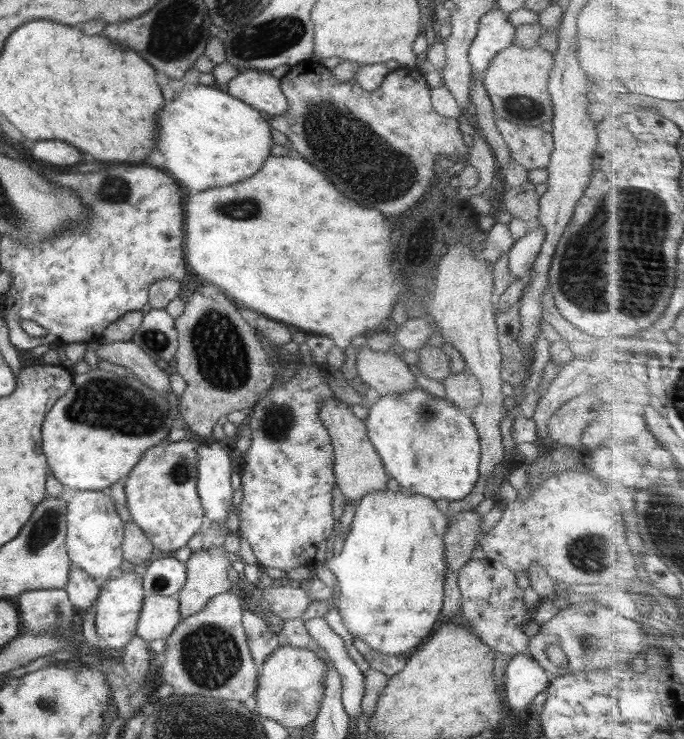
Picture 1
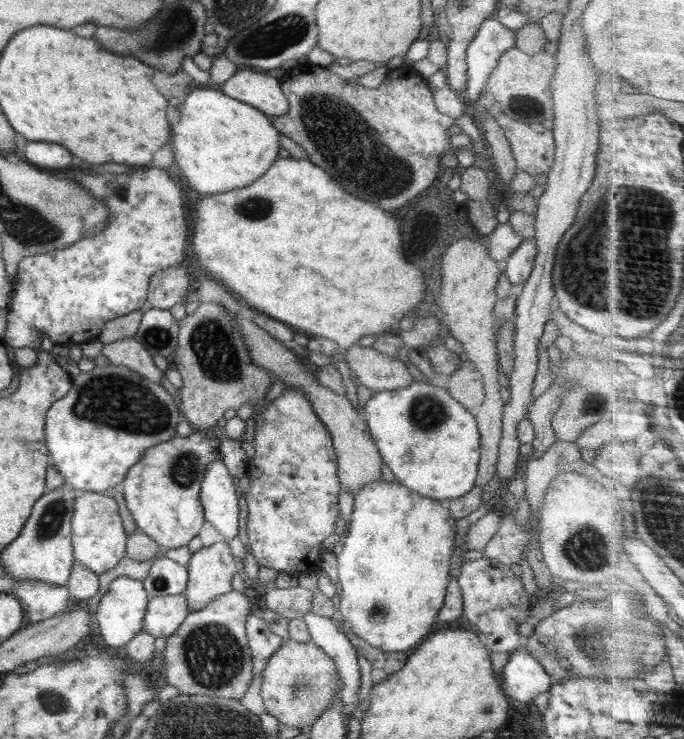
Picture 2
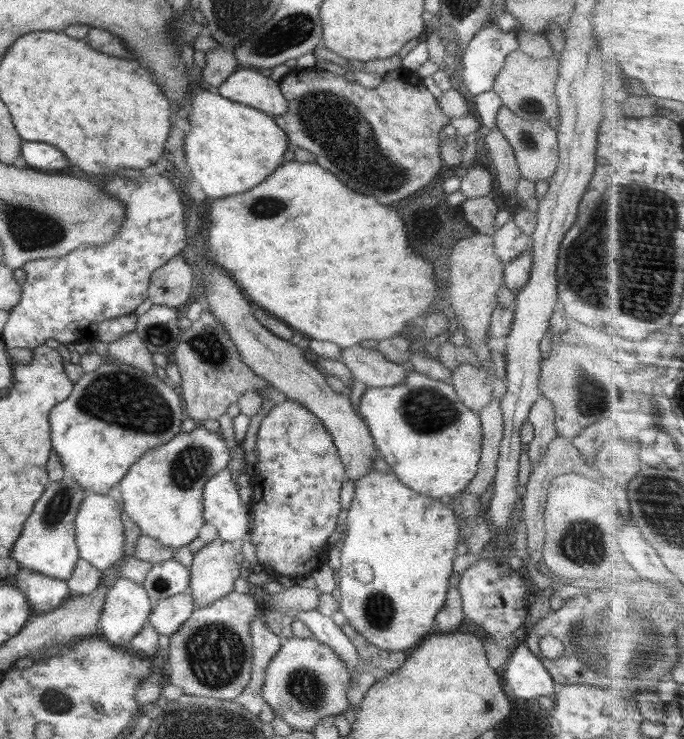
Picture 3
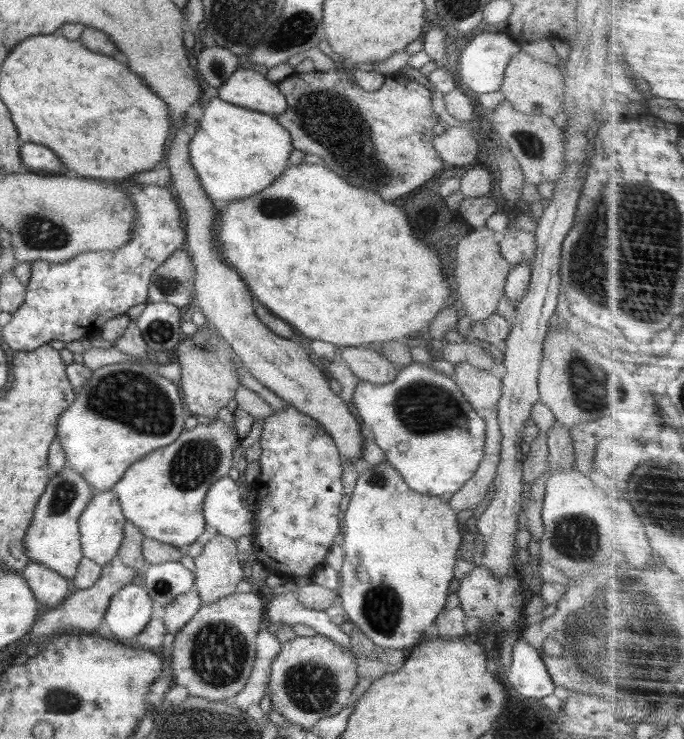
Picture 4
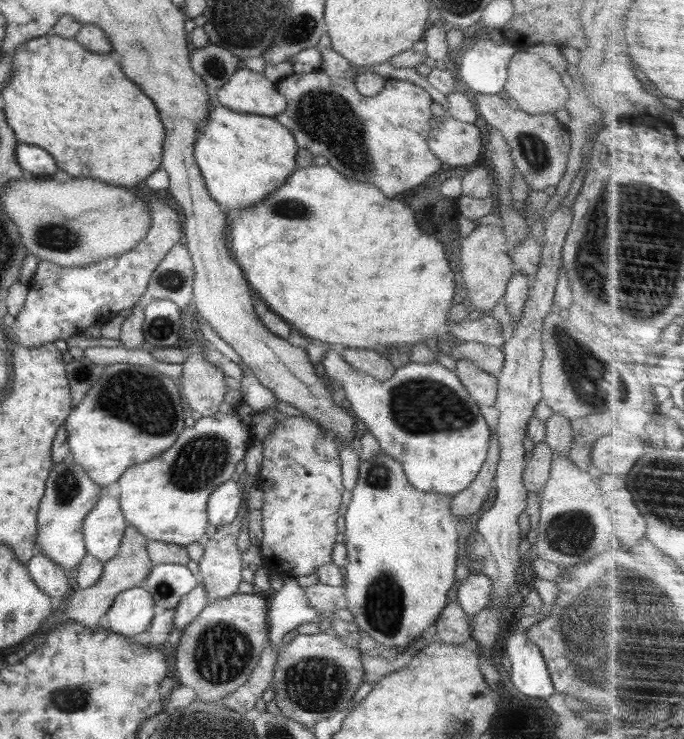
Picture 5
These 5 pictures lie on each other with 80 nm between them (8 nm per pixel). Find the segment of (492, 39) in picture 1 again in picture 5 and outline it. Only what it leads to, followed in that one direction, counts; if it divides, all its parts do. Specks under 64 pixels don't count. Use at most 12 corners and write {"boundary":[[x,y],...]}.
{"boundary":[[479,36],[461,55],[470,90],[498,95],[520,49]]}

